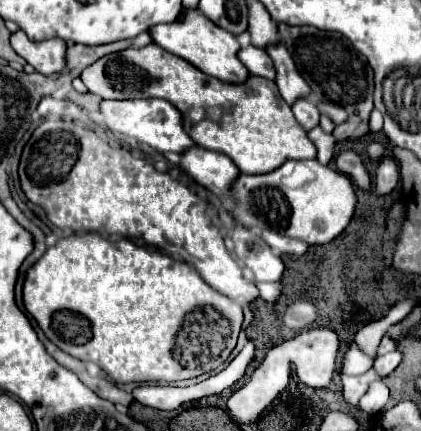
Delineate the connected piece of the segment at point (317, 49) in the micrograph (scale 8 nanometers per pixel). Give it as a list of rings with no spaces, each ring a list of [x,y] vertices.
[[[279,24],[279,36],[295,60],[299,74],[311,86],[311,96],[319,102],[337,104],[347,110],[347,122],[335,128],[335,140],[357,140],[369,134],[369,114],[373,110],[373,72],[363,56],[359,56],[345,36],[325,32],[315,26]]]

